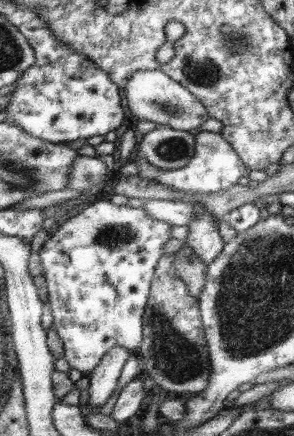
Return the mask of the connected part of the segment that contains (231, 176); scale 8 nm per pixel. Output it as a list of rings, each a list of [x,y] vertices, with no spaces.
[[[198,131],[195,133],[195,153],[194,156],[188,161],[186,166],[176,170],[164,170],[158,168],[157,165],[151,164],[145,159],[144,155],[140,155],[138,159],[139,174],[142,178],[149,178],[156,180],[166,186],[171,186],[179,193],[188,194],[206,194],[211,192],[218,192],[226,190],[234,186],[238,182],[238,178],[248,176],[251,171],[240,156],[233,145],[229,143],[220,133]]]

